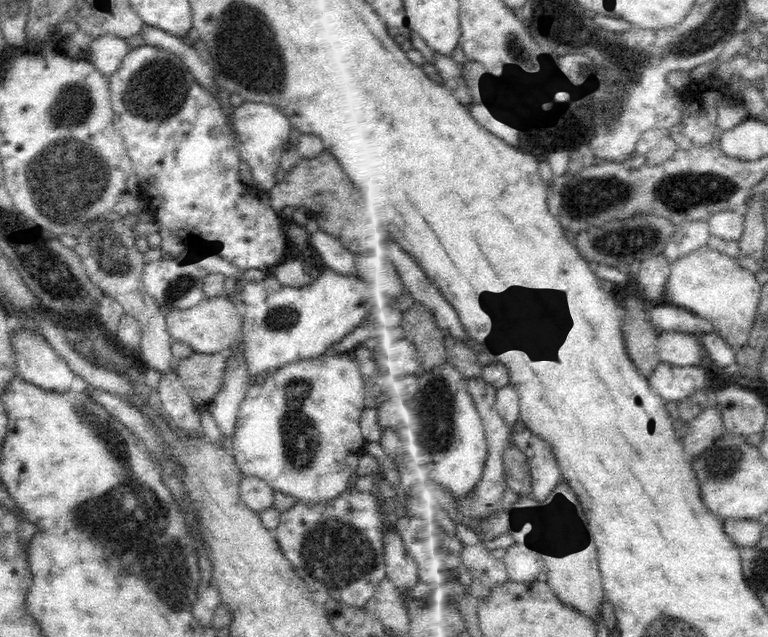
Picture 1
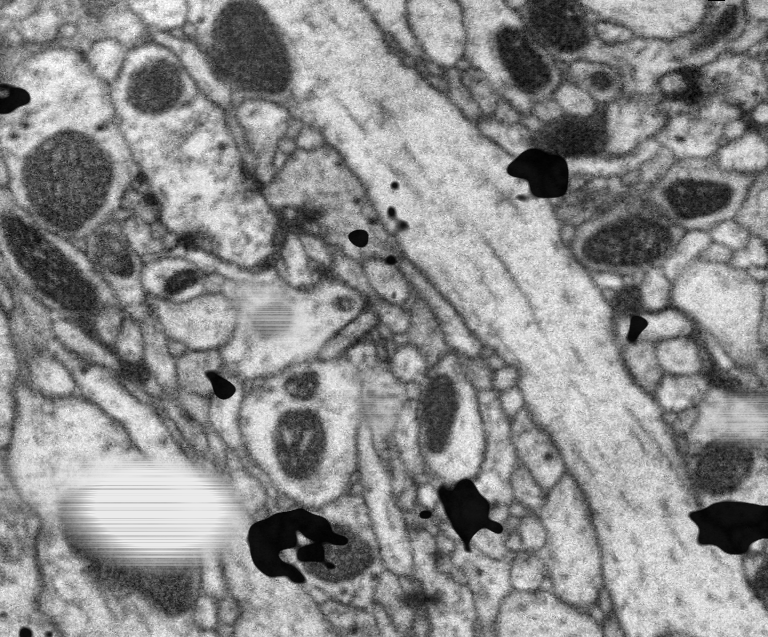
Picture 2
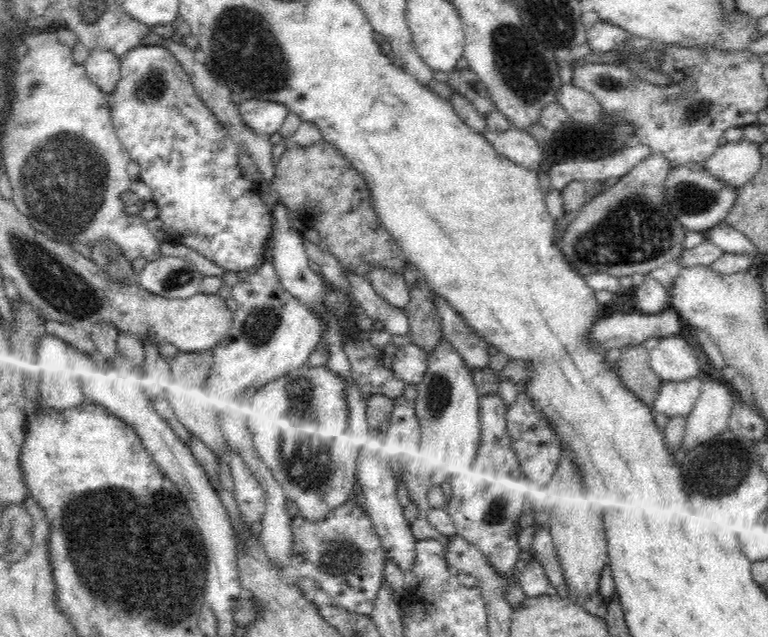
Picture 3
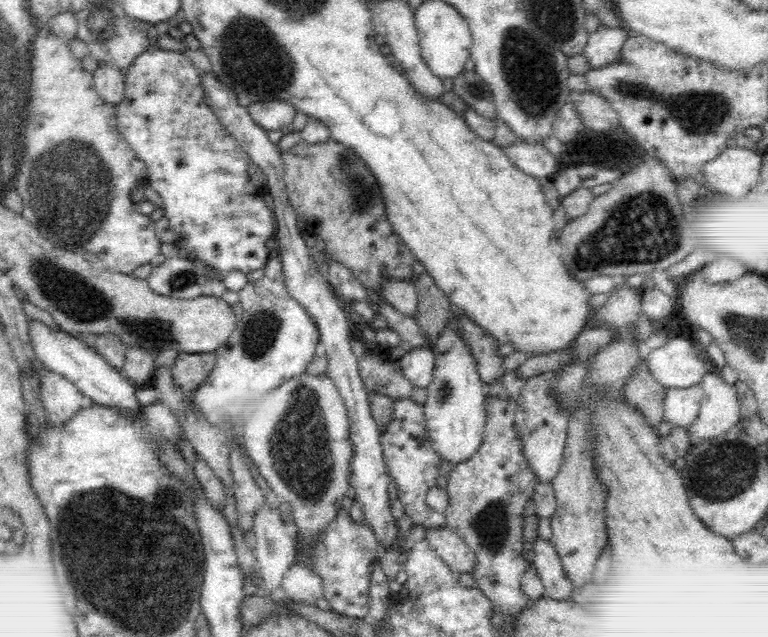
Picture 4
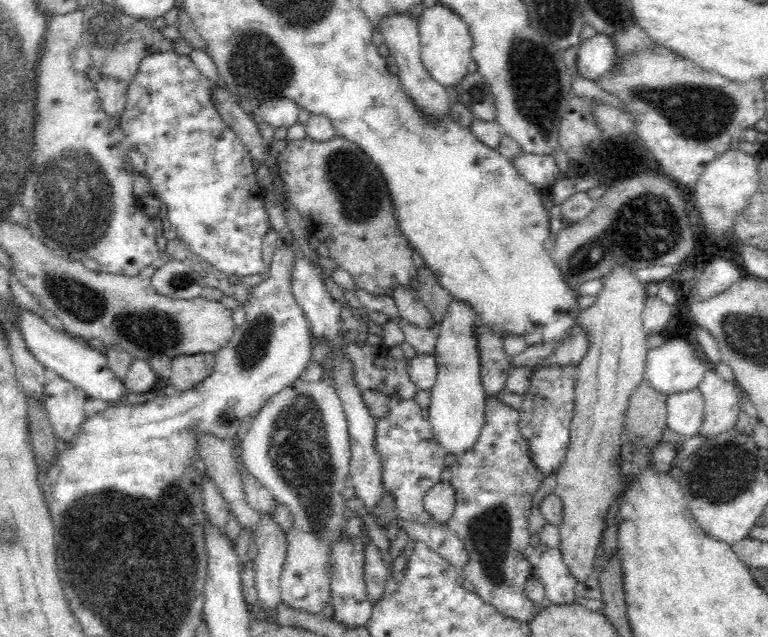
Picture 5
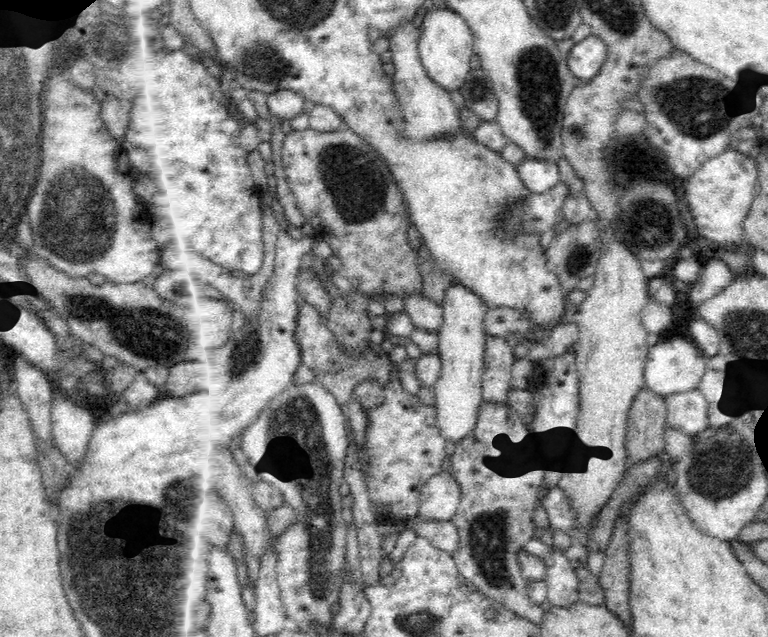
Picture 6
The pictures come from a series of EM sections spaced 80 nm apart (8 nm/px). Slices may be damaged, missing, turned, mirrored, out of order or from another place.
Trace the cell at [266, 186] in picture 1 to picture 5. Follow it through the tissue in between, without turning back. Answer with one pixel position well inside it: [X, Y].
[282, 113]

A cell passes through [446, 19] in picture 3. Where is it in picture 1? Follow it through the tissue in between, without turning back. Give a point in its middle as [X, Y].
[432, 9]

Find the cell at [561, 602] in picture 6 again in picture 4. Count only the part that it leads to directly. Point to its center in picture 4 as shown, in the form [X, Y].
[549, 566]

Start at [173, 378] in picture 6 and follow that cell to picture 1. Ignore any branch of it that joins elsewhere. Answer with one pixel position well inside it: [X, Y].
[202, 375]

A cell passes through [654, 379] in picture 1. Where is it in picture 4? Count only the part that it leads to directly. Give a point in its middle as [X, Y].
[682, 406]

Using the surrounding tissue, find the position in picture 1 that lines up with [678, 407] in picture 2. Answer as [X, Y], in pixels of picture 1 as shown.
[677, 403]

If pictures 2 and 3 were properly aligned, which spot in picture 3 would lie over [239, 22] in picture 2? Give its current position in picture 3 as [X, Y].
[235, 21]

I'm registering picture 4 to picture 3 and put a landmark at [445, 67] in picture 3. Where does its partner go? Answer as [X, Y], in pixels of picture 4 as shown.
[449, 68]

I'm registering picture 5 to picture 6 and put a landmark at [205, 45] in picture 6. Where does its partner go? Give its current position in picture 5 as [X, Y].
[205, 50]

